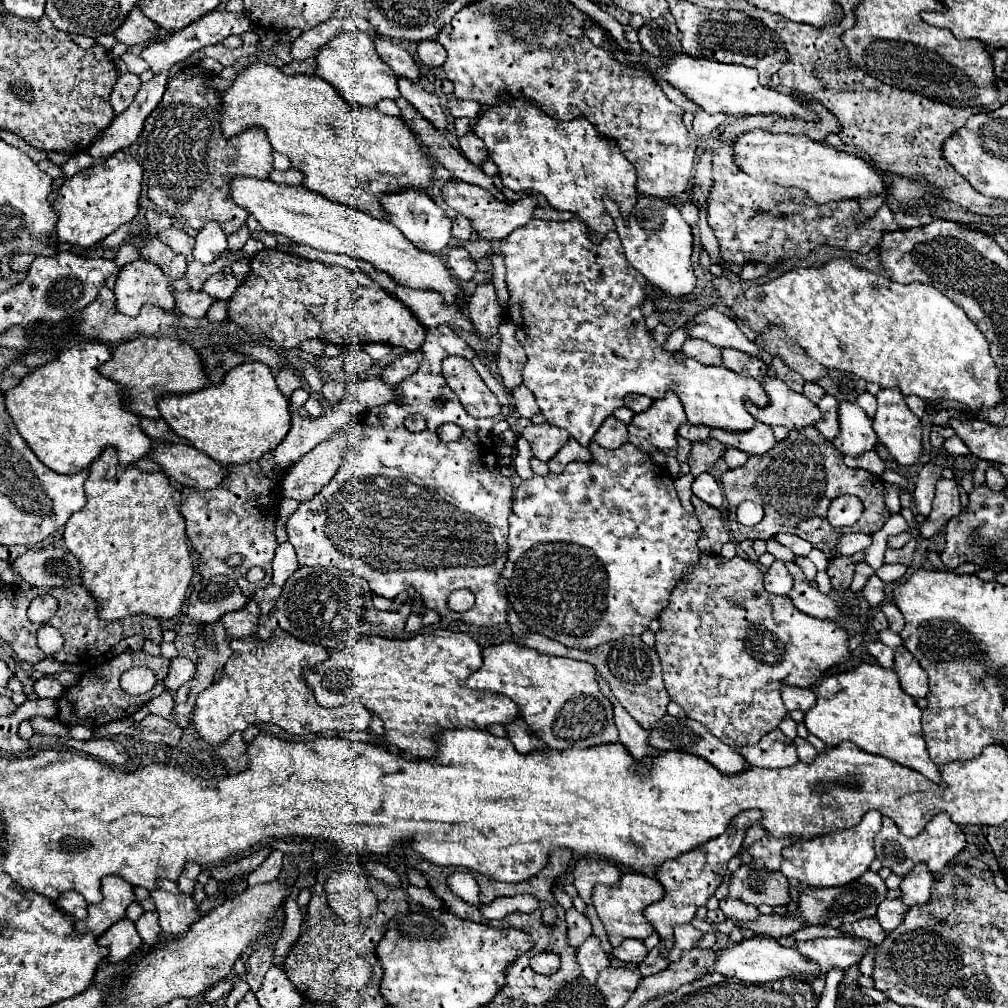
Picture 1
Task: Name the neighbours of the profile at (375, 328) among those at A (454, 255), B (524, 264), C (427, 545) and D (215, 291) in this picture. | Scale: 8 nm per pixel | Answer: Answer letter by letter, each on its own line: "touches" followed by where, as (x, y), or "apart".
A: apart
B: apart
C: touches (425, 337)
D: touches (235, 292)

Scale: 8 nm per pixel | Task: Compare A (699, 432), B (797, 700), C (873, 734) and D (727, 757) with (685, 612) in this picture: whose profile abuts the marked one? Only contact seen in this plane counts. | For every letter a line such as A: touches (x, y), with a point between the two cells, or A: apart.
A: apart
B: touches (790, 685)
C: touches (820, 681)
D: touches (710, 732)

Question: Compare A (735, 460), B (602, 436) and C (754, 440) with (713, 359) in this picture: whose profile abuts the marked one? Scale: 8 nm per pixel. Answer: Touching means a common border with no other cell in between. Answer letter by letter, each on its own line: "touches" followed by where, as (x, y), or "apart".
A: apart
B: apart
C: apart

